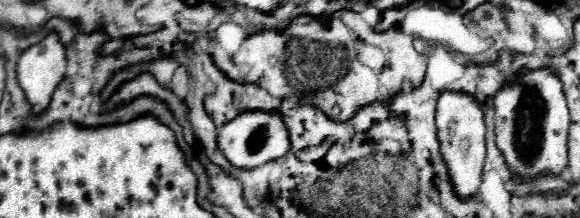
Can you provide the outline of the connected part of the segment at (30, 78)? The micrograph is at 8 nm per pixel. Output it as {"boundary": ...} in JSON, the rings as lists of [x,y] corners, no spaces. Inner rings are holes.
{"boundary":[[[48,34],[40,44],[28,48],[18,60],[18,82],[34,114],[48,108],[50,98],[66,76],[66,48],[56,34]]]}

